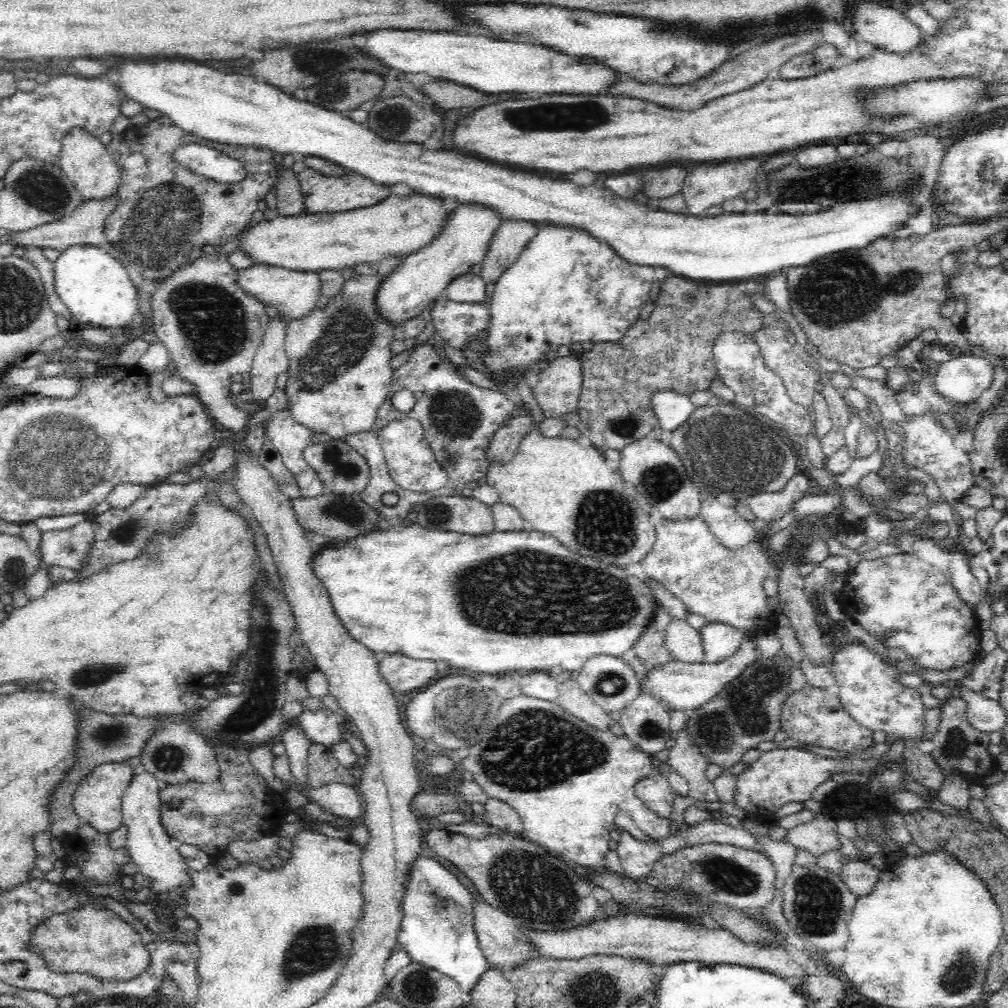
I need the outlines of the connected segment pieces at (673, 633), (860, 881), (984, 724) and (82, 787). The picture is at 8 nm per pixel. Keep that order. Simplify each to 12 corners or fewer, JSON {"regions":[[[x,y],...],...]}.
{"regions":[[[673,618],[668,651],[681,663],[703,663],[699,630]],[[850,860],[837,874],[854,894],[874,892],[881,871]],[[967,689],[967,719],[985,735],[1003,729],[999,702]],[[126,763],[97,766],[73,797],[81,823],[100,834],[122,826]]]}

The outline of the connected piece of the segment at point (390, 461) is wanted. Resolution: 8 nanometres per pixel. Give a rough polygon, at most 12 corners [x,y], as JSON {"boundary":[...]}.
{"boundary":[[406,416],[377,437],[391,477],[412,492],[446,486],[424,429]]}

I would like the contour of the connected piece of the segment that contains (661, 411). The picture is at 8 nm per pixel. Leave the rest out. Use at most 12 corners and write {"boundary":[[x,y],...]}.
{"boundary":[[660,391],[651,405],[662,430],[676,430],[694,412],[689,395]]}

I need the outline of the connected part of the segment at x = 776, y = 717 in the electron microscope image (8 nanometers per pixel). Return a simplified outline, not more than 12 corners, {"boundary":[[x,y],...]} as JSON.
{"boundary":[[756,660],[684,728],[730,770],[781,730],[794,666]]}

